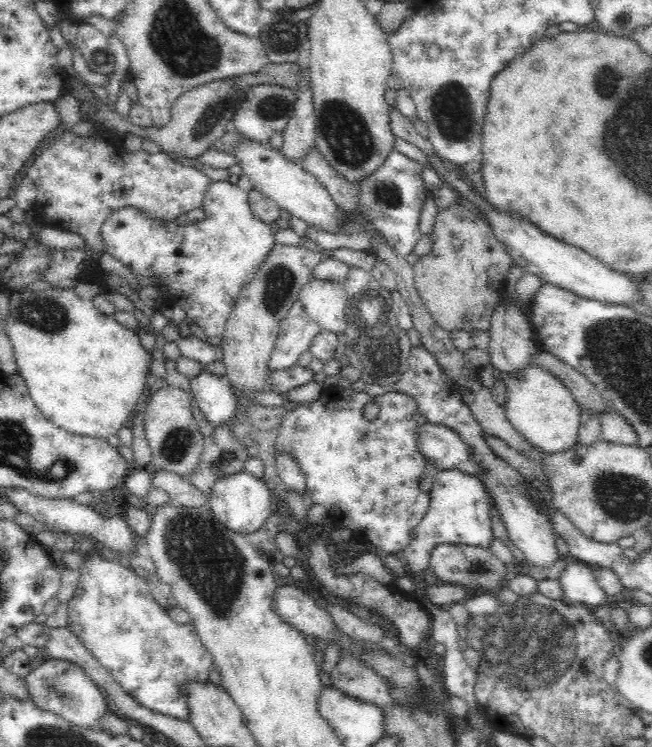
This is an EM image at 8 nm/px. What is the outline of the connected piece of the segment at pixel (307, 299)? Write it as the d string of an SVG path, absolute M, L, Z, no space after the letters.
M310 278L301 290L299 301L303 304L308 317L321 327L321 331L339 335L347 330L345 310L348 299L343 283Z

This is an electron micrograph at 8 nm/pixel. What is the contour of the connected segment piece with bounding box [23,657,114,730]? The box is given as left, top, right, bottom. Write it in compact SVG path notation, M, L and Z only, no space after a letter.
M47 658L40 667L32 669L25 680L29 692L28 701L41 710L56 714L72 724L85 730L100 729L99 720L113 710L107 696L82 668L66 660Z

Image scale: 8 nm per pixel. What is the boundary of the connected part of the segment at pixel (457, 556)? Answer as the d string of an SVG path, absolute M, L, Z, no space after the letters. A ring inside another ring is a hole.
M441 544L432 549L429 566L444 584L460 585L465 591L495 595L507 585L507 568L489 548L468 545Z

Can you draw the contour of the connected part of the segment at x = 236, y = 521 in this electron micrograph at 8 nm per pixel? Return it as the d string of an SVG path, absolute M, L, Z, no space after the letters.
M243 471L219 478L212 487L209 498L211 511L224 526L237 533L256 532L266 522L271 510L271 490L264 479Z

